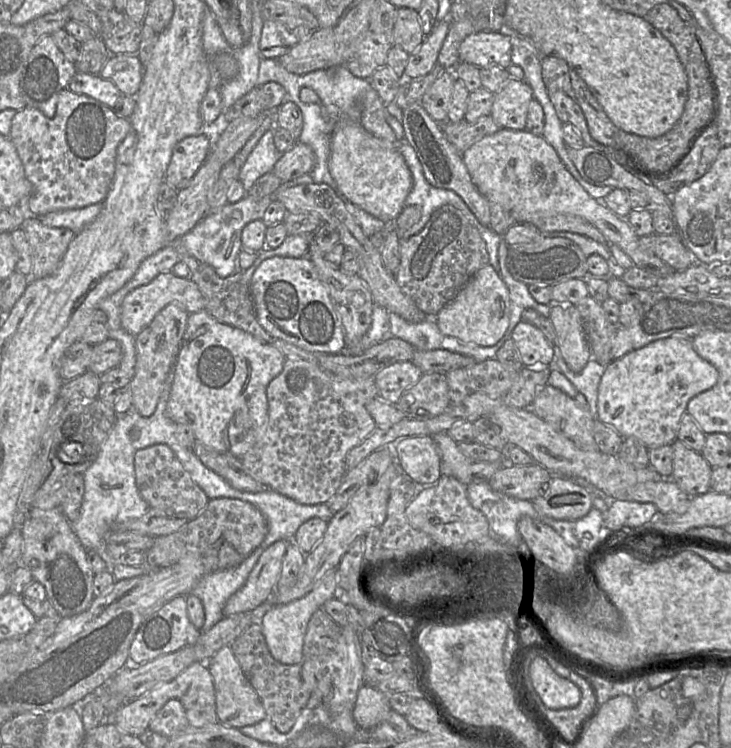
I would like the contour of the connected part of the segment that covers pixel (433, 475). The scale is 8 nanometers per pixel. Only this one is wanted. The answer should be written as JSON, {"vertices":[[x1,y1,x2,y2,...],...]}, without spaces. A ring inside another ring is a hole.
{"vertices":[[411,436,393,445,394,459,407,477,422,486,435,484,443,475,440,453,432,436]]}

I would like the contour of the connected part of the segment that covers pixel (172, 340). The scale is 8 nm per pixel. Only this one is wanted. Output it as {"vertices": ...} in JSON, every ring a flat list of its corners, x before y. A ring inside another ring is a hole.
{"vertices":[[169,304,166,307,164,307,154,317,152,322,146,328,144,328,137,336,135,336,136,366,135,366,135,374,133,376,133,379,130,381,129,388,131,391,133,407,143,417,151,416,155,412,159,398,164,390,164,384,168,380,169,377,170,377,170,386,171,386,172,370,174,368,174,364,176,362,177,355,178,355,179,350,180,350,181,345,182,345,183,336,184,336,184,333,186,331,186,327,187,327,188,317,189,317,189,313,187,311,185,311,183,308,181,308,180,306,178,306,176,304]]}

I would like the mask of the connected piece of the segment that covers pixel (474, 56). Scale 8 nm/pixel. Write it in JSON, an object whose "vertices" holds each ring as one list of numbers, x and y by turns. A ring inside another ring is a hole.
{"vertices":[[479,31,467,36,460,44,460,62,480,69,498,66,507,69,511,63,511,39,492,31]]}

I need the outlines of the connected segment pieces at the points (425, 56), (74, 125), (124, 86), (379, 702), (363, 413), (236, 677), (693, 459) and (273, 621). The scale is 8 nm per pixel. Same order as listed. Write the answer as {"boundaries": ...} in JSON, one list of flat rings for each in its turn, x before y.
{"boundaries":[[[449,17,438,22,425,36,421,46,409,56,403,79,413,80,430,72,437,64,437,58,450,29]],[[67,88,59,92,56,114,52,118,29,106,18,110,12,119,8,137,22,161,26,178,33,185,33,191,25,201,26,212,41,216,49,212,79,209,102,203,114,177,117,149,130,130,130,121,118,116,113,108]],[[111,54,98,75,113,82,123,95,134,97,142,72,143,64,137,55]],[[362,685,356,695,352,715,362,730,375,727,384,720,391,708,389,698,376,687]],[[286,359,282,372,267,386,268,425,263,437,240,458,244,470,266,488,302,504,327,503,345,475,347,453,377,427,366,404,379,398,373,378,350,379,301,359]],[[230,646,222,647,215,653,215,655,210,660,202,663,207,664,207,667,213,678,216,696,216,715,219,723,228,727,240,729,241,727,247,725,256,724,266,718,266,713,260,701,260,698,250,684,249,680,244,675]],[[678,439,672,444,673,472,670,477,690,497,696,497,710,490,712,467,702,456]],[[329,570,316,586,305,596,283,605,273,605,262,616,260,624,268,650,278,662,302,666,303,643,311,616,323,607,326,601,336,596,337,573]]]}

